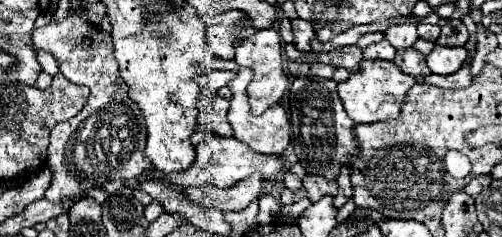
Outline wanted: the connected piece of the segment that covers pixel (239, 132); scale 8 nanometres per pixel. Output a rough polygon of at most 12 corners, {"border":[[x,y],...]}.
{"border":[[215,58],[233,71],[229,123],[253,151],[281,155],[291,141],[283,105],[253,115],[247,101],[249,69]]}

